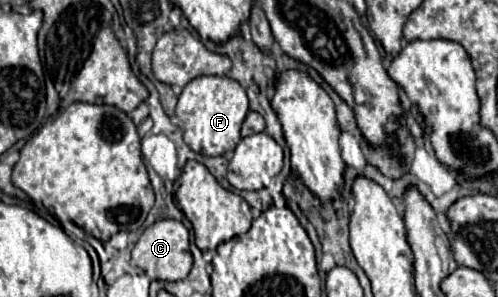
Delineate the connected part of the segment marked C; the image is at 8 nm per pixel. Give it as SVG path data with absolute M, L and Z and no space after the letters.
M162 219L156 221L154 225L150 225L142 237L138 239L138 243L132 249L132 265L144 269L144 273L150 279L158 279L158 281L180 281L186 279L186 275L192 269L192 253L188 251L190 247L190 235L188 229L174 219Z

